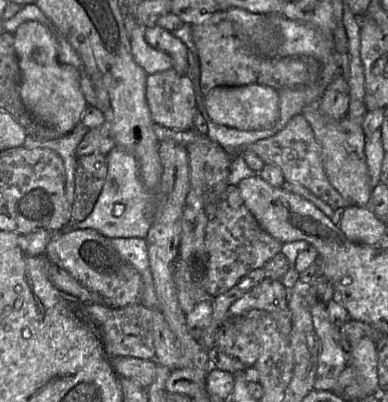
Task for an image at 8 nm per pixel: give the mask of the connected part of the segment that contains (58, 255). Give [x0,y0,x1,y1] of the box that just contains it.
[46,229,142,308]

